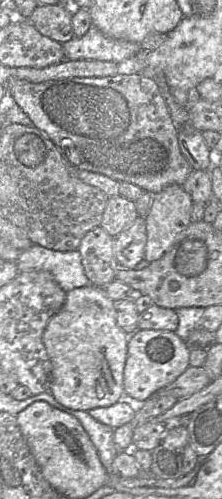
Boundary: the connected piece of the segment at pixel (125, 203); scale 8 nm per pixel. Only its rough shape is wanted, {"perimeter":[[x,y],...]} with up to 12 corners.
{"perimeter":[[108,197],[100,226],[116,237],[138,217],[135,202]]}

